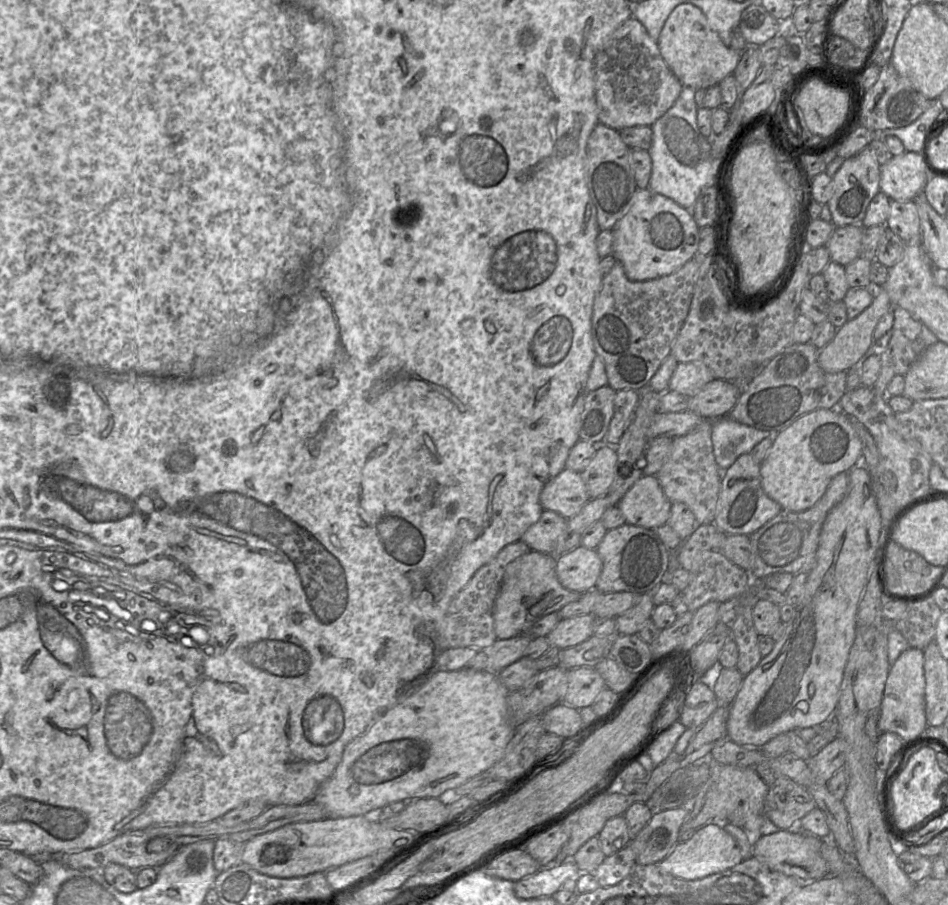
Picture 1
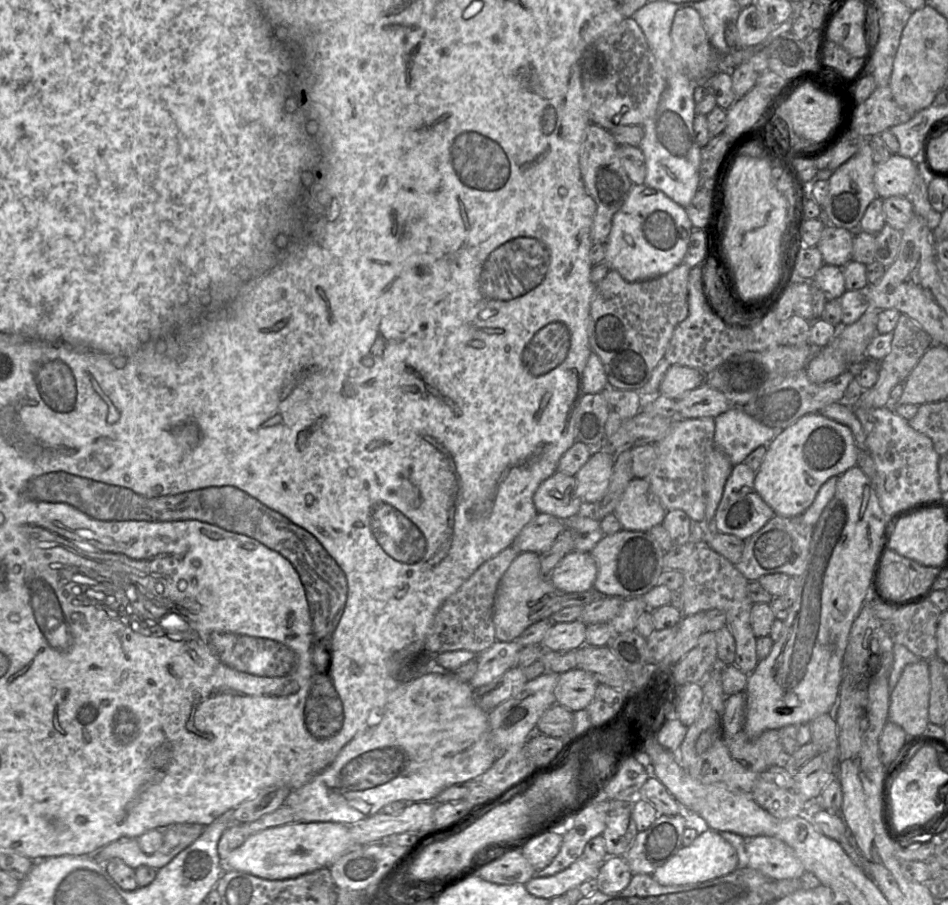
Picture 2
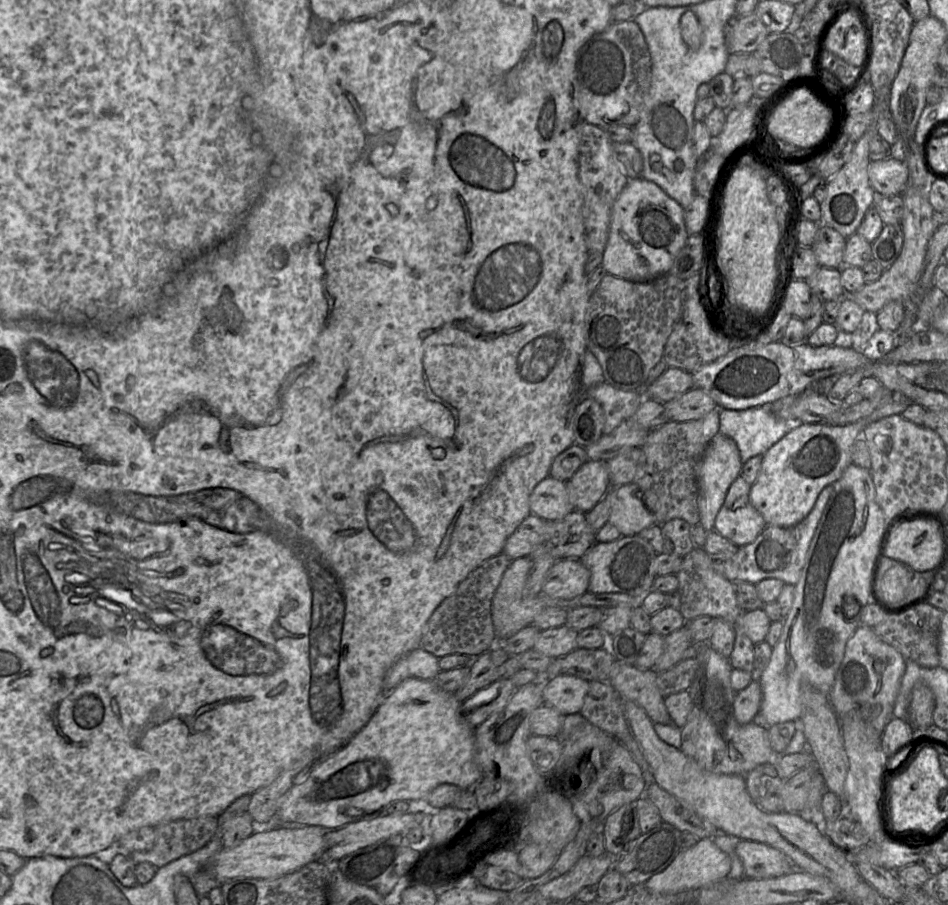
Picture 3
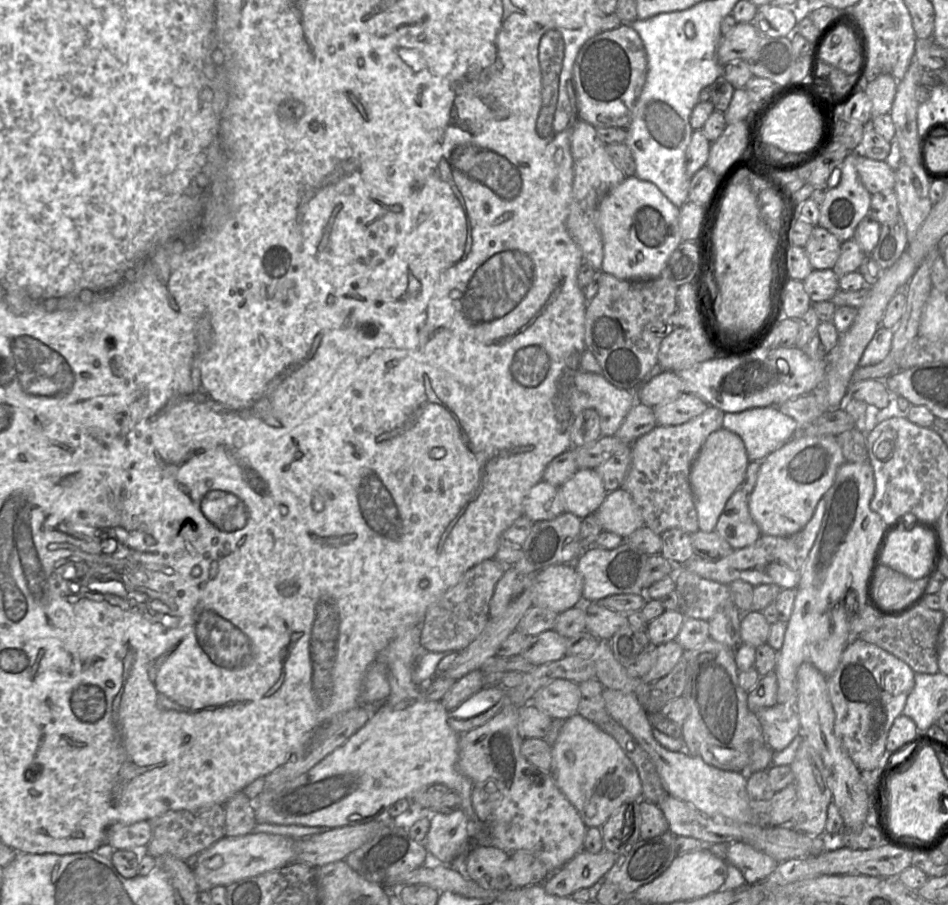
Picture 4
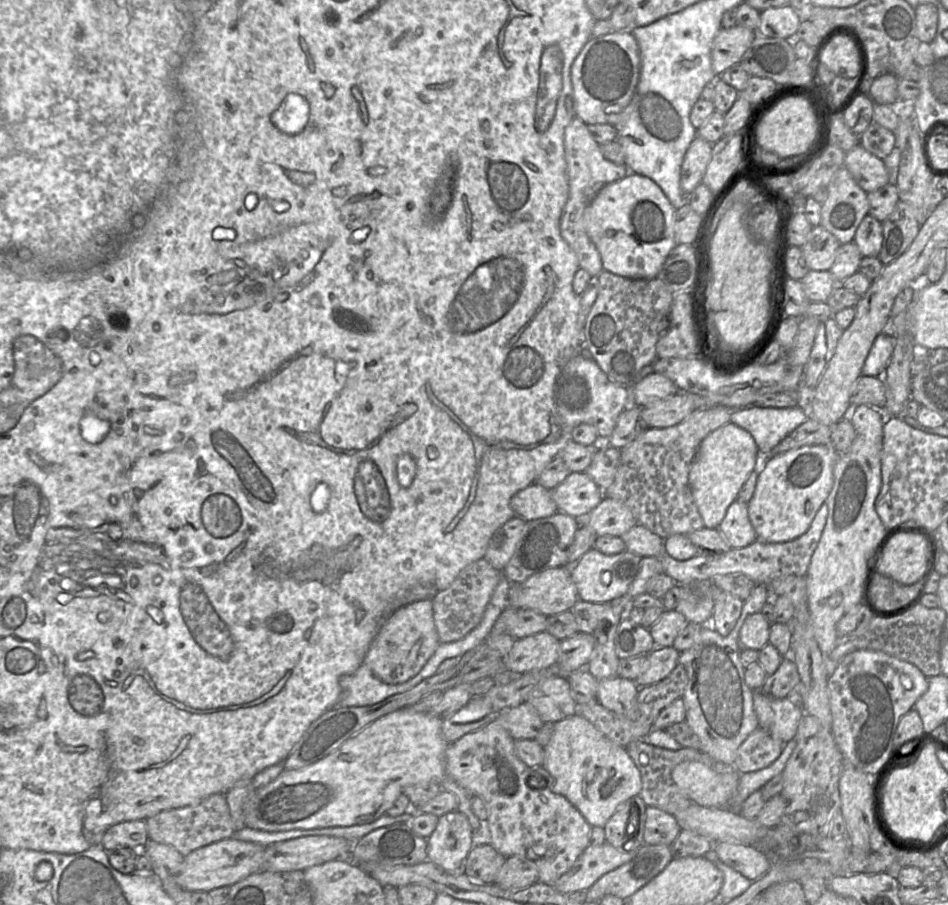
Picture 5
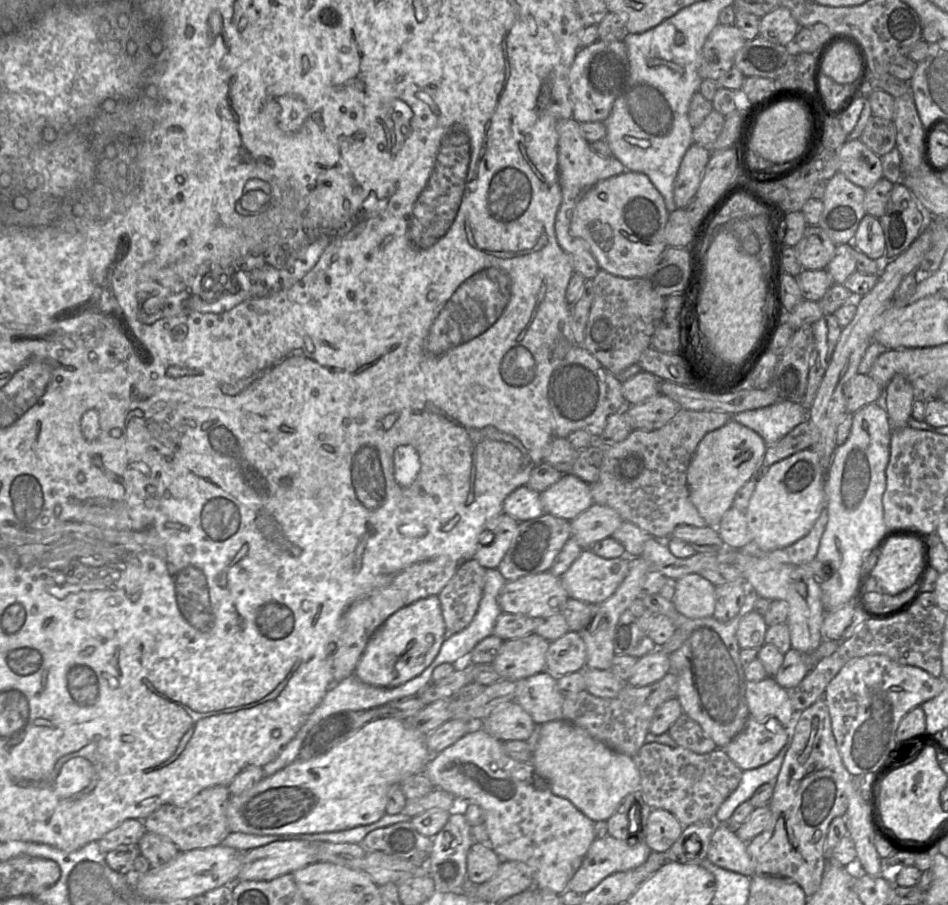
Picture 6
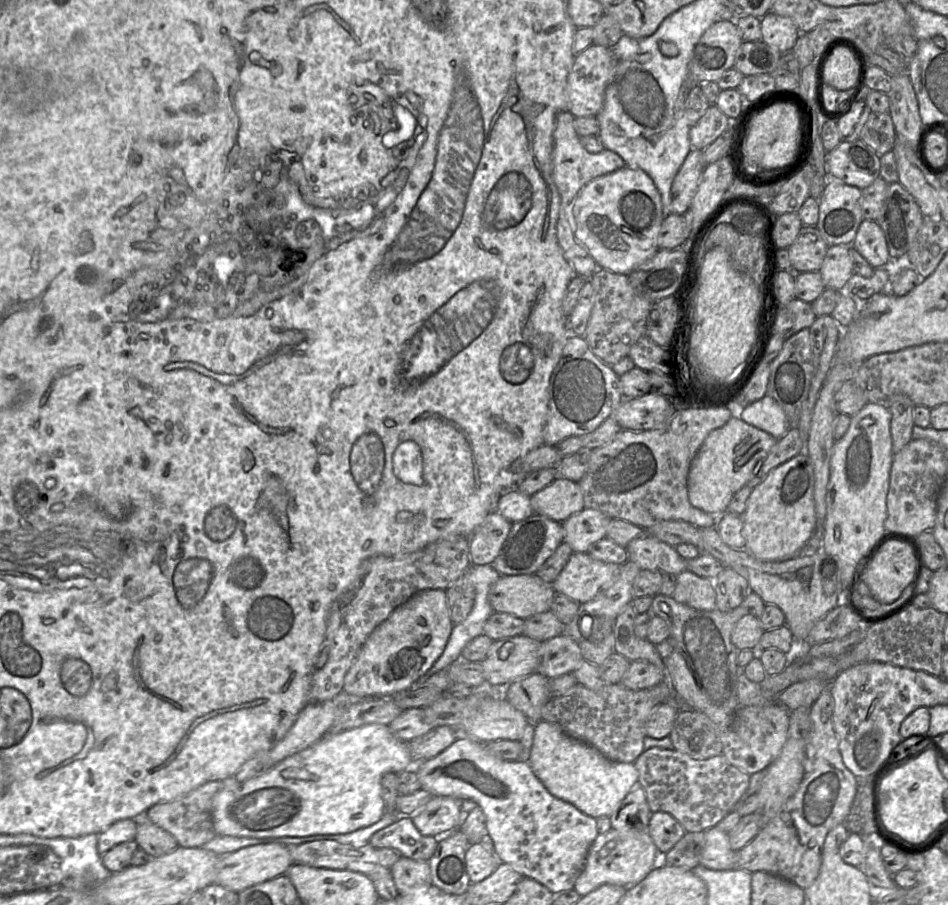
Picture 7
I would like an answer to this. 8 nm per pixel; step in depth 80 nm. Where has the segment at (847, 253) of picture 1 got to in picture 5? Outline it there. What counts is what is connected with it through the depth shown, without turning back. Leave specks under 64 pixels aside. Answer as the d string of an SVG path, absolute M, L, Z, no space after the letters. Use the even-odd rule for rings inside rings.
M821 225L814 226L800 247L809 270L829 271L840 243Z

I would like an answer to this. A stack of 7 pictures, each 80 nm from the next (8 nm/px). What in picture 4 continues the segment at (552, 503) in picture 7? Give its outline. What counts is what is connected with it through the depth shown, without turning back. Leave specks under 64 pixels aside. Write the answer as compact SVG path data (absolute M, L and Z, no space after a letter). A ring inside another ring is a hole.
M579 468L559 490L565 512L580 519L595 513L608 493L598 472L591 468Z

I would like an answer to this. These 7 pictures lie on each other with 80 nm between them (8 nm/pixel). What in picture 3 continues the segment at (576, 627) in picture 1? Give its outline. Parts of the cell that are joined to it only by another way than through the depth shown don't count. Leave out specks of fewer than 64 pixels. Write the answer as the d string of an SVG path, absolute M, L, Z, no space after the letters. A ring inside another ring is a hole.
M567 625L540 631L533 650L550 658L565 656L577 648L578 632Z

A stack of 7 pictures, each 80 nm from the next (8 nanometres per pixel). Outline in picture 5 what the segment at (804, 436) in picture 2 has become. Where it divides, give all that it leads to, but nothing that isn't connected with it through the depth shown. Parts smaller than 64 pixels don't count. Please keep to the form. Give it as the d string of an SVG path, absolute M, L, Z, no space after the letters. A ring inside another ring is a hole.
M830 444L829 445L811 445L811 446L802 446L797 449L789 450L789 451L779 454L775 457L767 459L763 463L763 465L761 465L761 467L757 467L757 462L756 462L755 470L758 473L758 479L757 479L757 483L756 483L756 487L755 487L753 496L747 504L748 517L749 517L749 520L757 535L756 541L762 541L765 543L788 542L788 541L798 538L799 536L801 536L808 530L816 513L818 512L821 505L826 501L826 499L832 489L833 482L834 482L833 469L834 469L834 465L835 465L835 461L836 461L837 457L838 457L837 452L831 447Z

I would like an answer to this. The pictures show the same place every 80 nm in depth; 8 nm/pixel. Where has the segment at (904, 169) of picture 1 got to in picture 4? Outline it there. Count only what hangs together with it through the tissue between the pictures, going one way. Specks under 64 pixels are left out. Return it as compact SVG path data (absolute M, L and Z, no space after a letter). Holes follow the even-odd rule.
M858 155L856 169L862 184L871 194L894 189L896 171L886 161Z

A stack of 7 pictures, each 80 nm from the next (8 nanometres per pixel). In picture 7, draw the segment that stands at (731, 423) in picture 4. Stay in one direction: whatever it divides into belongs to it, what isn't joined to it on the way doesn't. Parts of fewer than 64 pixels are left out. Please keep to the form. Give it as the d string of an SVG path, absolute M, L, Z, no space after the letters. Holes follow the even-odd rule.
M770 396L749 404L740 419L779 440L789 430L789 420L780 405Z

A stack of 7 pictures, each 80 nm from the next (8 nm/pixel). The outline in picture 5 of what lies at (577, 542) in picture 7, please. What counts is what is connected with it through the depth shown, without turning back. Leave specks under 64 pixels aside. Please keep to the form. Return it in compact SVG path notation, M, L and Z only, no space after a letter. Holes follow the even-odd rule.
M607 496L581 522L589 525L597 536L619 537L637 524L624 503Z

